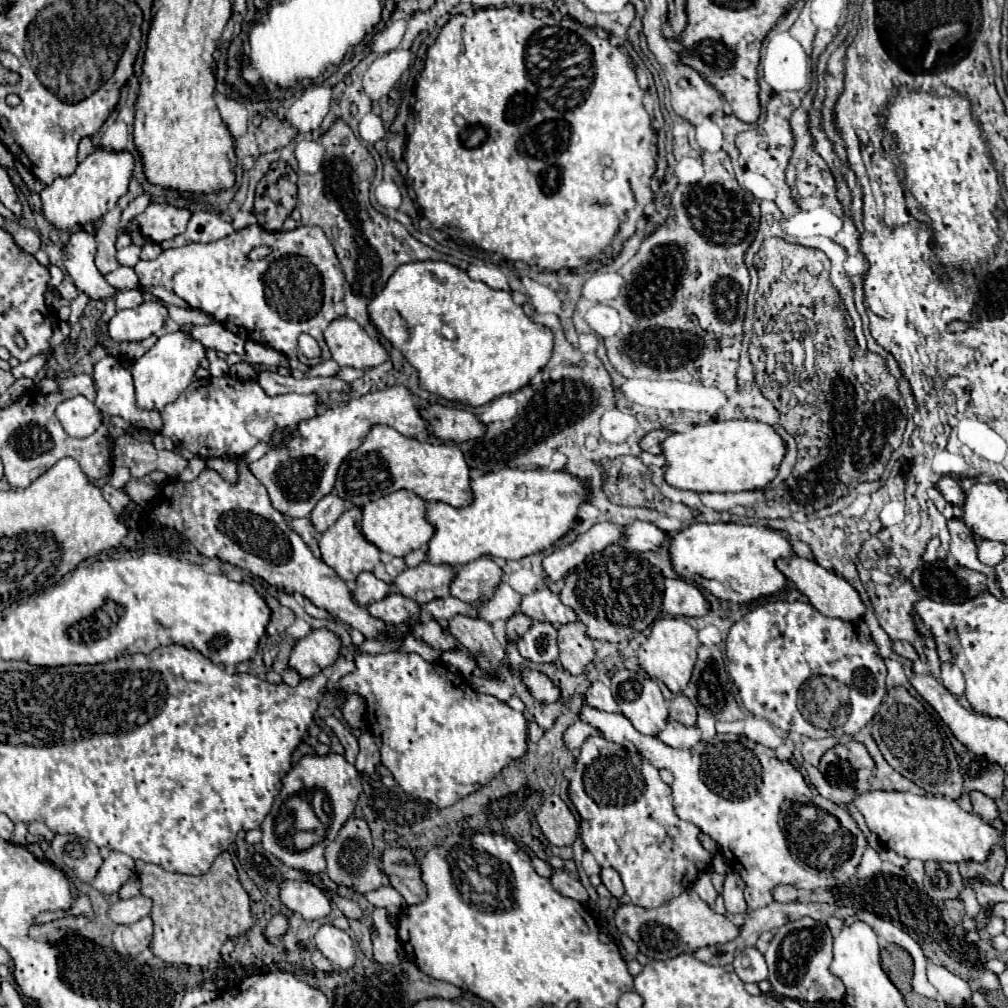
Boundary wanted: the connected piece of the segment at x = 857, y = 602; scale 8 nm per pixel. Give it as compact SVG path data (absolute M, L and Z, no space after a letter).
M792 556L788 560L778 560L778 568L786 574L786 578L796 584L796 588L808 596L810 604L820 610L824 616L830 618L840 618L840 620L848 620L848 622L856 622L866 614L866 606L860 598L860 594L854 590L854 586L850 586L844 578L836 576L834 572L824 570L822 566L818 566L816 562L810 562L806 558L798 558Z

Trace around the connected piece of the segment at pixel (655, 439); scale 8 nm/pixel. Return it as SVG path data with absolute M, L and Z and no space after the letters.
M654 430L654 432L646 434L646 436L640 440L640 446L642 446L644 452L660 454L660 452L662 452L662 442L664 442L670 434L672 434L670 430Z

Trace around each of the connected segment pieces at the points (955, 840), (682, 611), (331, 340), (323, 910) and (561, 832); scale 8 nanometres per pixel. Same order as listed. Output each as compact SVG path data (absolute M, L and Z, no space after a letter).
M876 790L876 792L868 792L862 794L854 800L854 806L860 810L860 814L864 816L868 828L878 834L880 842L906 856L906 858L918 858L918 860L936 860L936 862L986 862L992 848L996 846L998 840L998 830L984 820L982 816L974 814L974 812L964 812L956 800L952 798L944 798L944 796L916 796L912 792L884 792L884 790Z
M684 578L666 580L662 612L670 616L706 616L708 610L710 604L696 584L690 584Z
M338 318L330 322L324 332L326 344L332 352L332 358L344 368L374 368L384 364L390 356L388 350L376 340L366 334L364 328L352 318Z
M284 882L280 888L282 904L306 920L318 920L330 914L330 900L322 888L312 882Z
M552 794L544 800L540 812L536 812L536 820L550 844L554 846L574 844L578 836L578 822L558 794Z

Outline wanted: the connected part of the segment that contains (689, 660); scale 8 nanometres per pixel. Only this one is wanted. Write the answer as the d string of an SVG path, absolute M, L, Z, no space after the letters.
M658 618L646 642L638 648L638 664L648 672L650 678L664 682L672 694L680 694L692 676L698 646L698 632L684 618Z

